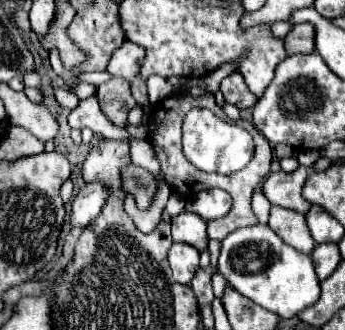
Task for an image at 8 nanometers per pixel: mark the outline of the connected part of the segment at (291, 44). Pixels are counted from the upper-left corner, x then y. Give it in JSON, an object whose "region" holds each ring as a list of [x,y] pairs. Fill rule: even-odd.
{"region":[[[309,22],[295,24],[285,36],[287,54],[313,54],[315,52],[315,26]]]}

